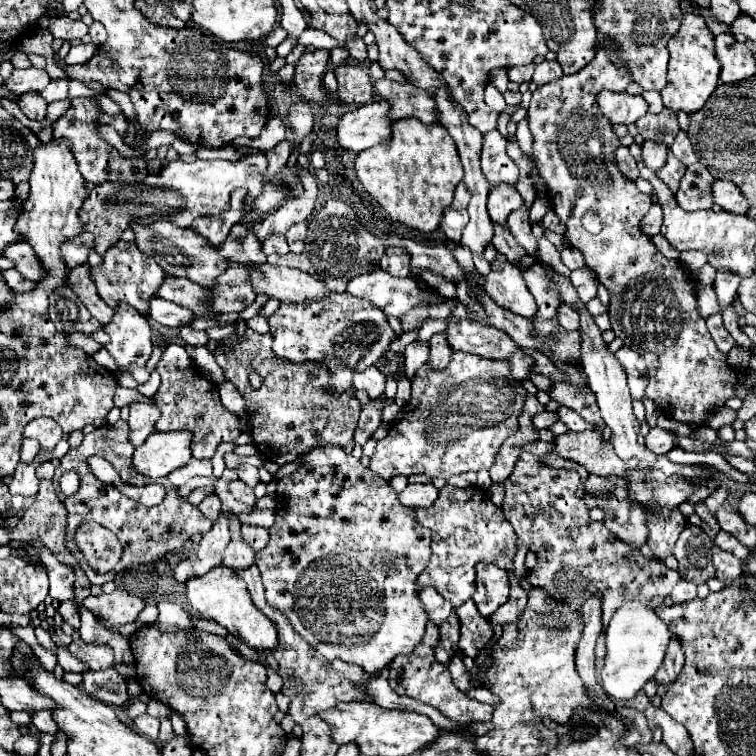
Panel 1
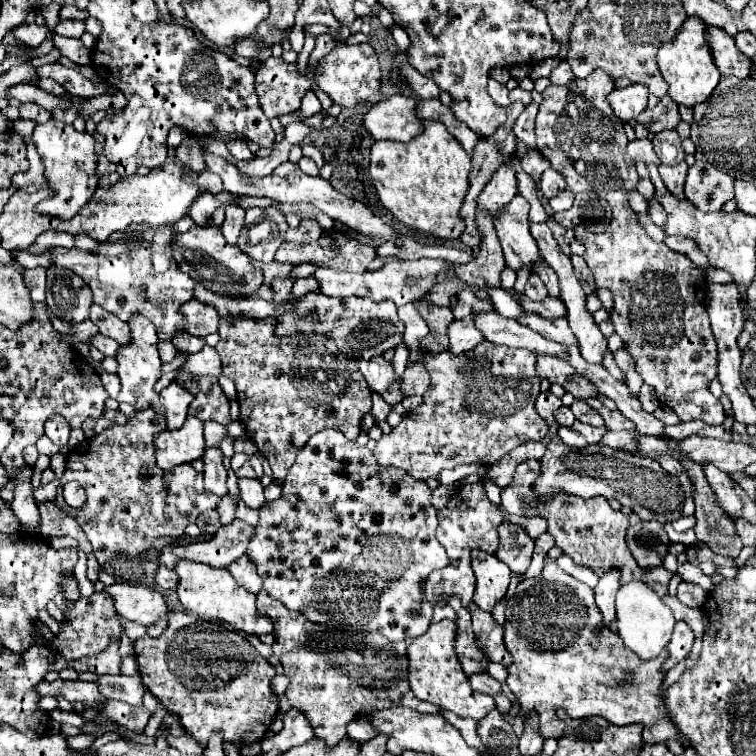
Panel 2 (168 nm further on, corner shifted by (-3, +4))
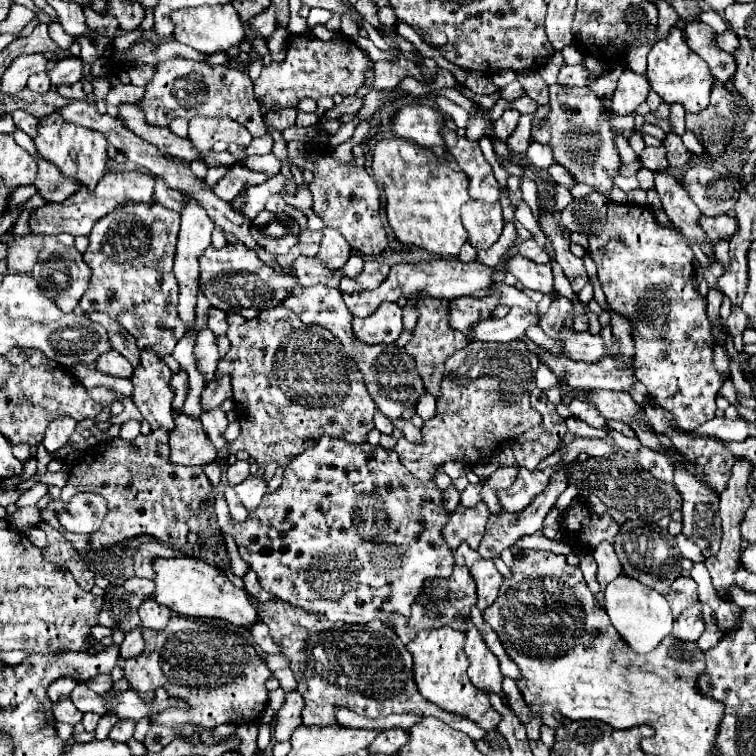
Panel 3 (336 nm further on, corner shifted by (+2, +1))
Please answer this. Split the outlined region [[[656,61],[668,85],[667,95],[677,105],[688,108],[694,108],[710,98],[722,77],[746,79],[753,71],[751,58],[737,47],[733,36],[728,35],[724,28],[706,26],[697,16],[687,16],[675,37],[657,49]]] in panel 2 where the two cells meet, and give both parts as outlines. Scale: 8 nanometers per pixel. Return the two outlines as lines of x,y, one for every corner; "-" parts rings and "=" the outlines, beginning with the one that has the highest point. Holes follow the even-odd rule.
687,16
675,37
671,41
664,42
660,49
657,49
657,68
660,69
660,74
668,85
667,95
679,106
694,108
704,103
712,96
712,92
715,92
716,86
721,81
722,76
714,65
706,42
706,28
704,21
699,17
=
707,26
705,36
714,65
722,77
746,79
751,76
751,58
737,47
734,37
728,35
724,28

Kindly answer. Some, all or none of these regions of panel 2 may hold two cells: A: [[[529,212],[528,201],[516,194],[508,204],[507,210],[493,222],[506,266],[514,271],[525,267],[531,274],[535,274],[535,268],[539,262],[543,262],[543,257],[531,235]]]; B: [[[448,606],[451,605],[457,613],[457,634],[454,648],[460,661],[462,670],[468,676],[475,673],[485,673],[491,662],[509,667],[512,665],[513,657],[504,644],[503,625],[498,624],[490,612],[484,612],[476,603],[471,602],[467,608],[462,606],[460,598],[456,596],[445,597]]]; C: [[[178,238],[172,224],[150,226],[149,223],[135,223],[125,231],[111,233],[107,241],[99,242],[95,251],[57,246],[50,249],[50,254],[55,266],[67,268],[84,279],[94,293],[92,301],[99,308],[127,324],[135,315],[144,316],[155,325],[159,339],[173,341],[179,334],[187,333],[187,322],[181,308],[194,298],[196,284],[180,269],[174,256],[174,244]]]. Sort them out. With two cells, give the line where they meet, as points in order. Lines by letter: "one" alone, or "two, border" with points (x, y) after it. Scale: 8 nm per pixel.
A: one
B: two, border (467, 608), (476, 643), (491, 661)
C: one

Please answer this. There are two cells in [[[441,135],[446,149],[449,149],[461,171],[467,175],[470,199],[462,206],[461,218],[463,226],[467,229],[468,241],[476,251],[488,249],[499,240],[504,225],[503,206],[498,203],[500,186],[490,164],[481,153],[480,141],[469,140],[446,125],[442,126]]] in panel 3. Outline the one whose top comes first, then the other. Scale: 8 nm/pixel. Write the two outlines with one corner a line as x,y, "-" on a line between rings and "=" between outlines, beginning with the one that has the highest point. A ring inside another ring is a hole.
446,125
442,126
441,135
446,149
449,149
461,171
467,175
470,199
498,203
500,186
481,153
480,141
469,140
=
469,199
462,206
461,218
467,229
468,241
476,251
494,246
504,225
501,203
484,203
479,199

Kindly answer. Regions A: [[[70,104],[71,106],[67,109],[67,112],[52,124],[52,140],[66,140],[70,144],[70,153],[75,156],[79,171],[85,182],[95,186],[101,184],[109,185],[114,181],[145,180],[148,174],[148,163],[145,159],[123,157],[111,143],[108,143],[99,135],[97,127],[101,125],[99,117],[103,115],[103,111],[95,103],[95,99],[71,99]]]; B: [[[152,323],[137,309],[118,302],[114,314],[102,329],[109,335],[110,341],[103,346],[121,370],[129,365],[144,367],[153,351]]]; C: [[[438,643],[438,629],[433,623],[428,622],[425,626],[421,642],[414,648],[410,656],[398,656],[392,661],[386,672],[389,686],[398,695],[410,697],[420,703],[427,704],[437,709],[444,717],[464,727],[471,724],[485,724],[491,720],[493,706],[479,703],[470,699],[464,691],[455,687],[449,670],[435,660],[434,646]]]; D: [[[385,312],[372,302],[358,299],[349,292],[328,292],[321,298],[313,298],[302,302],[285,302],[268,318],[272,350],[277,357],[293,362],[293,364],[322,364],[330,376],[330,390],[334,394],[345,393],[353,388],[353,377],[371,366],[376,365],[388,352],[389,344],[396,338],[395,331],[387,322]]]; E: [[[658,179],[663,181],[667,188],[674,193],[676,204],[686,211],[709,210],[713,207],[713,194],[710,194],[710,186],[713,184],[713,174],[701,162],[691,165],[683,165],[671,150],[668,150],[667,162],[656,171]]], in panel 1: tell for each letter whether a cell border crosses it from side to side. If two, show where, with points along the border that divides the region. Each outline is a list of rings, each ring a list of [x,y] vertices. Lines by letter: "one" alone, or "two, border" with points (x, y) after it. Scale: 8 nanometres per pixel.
A: one
B: one
C: one
D: one
E: two, border (686, 166), (680, 178), (676, 194)

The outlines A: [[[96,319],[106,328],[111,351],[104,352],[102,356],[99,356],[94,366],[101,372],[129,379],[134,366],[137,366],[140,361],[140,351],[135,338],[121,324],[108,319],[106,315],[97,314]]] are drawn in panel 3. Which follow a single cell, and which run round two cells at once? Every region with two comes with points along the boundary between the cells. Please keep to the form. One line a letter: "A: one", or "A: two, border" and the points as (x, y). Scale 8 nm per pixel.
A: two, border (111, 349), (118, 351), (133, 367)

